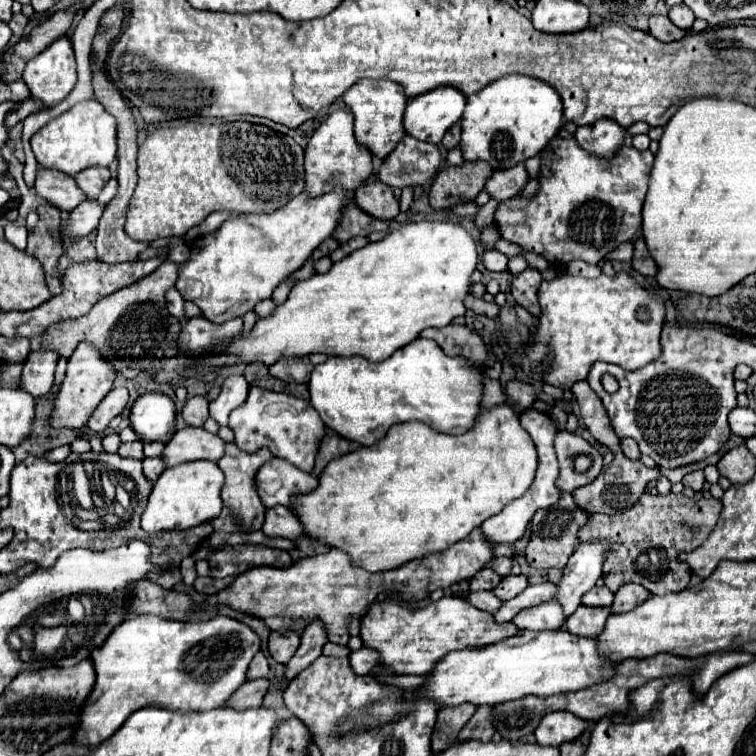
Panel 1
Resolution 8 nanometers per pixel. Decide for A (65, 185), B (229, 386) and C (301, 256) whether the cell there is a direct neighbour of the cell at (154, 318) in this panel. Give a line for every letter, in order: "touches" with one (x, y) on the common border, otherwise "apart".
A: apart
B: apart
C: touches (178, 275)

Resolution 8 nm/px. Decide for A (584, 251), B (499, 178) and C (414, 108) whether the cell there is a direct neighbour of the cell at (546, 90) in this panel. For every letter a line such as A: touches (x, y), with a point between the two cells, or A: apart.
A: touches (549, 142)
B: touches (508, 167)
C: touches (464, 108)

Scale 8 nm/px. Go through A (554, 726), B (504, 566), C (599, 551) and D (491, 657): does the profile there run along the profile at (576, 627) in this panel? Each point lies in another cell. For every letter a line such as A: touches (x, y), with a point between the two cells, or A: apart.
A: apart
B: apart
C: touches (574, 611)
D: touches (579, 634)

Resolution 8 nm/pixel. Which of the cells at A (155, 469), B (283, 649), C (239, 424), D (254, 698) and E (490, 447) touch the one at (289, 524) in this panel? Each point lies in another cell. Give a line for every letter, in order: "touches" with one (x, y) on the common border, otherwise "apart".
A: apart
B: apart
C: apart
D: apart
E: touches (301, 521)

